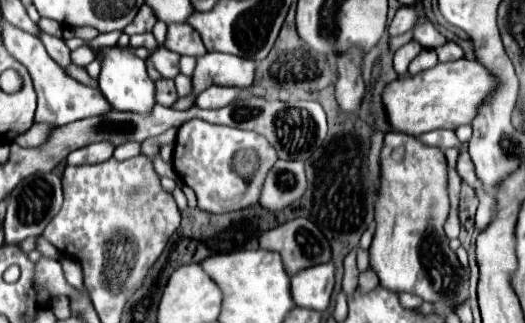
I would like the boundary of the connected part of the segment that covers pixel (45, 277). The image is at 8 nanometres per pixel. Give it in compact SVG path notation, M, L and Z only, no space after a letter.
M45 255L35 263L35 281L39 287L47 289L47 293L51 293L51 295L65 293L69 297L69 301L75 301L81 295L81 291L77 291L75 287L71 287L65 281L61 263L55 259L49 259Z

